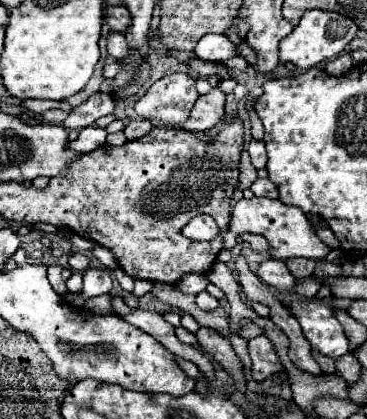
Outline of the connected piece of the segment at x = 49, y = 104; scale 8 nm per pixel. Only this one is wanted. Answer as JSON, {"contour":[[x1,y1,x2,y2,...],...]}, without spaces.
{"contour":[[26,99,21,102,21,105,39,115,42,115,45,111,53,108,63,109,69,113,73,110,73,107,71,107,66,101]]}

